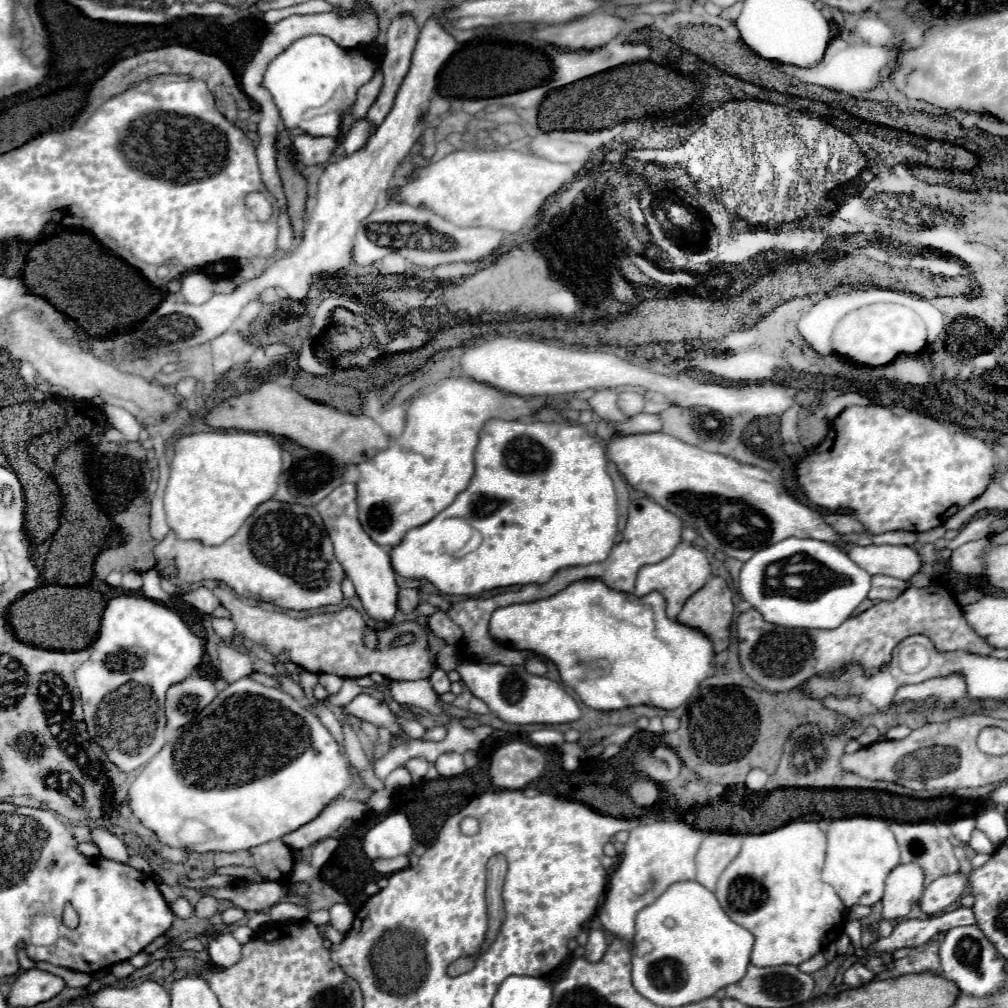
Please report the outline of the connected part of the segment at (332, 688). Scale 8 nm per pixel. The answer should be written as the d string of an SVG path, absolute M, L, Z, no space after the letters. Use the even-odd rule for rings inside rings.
M320 673L318 675L318 683L328 691L328 695L336 695L340 691L340 677L332 675L332 673Z

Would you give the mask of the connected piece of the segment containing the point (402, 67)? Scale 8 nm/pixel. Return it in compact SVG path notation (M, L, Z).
M400 15L400 19L396 19L396 23L388 27L386 47L384 47L386 53L382 59L384 81L382 81L378 99L374 101L374 105L370 107L366 115L370 123L380 125L384 117L390 113L394 105L394 97L400 89L400 83L410 69L416 39L418 39L418 27L416 23L412 23L412 19L408 19L408 15Z

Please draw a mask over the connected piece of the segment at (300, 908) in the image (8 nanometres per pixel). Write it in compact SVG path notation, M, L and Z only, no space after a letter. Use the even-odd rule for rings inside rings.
M278 903L268 911L270 919L276 923L296 923L304 921L308 917L308 909L304 905L294 905L294 903Z

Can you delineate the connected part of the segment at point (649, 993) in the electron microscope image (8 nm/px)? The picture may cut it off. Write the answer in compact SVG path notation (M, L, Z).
M684 881L684 883L674 883L672 887L668 887L668 891L664 895L660 895L660 899L656 899L656 903L644 907L638 917L636 917L636 935L632 939L632 983L636 987L636 991L640 991L640 995L644 995L646 999L650 999L654 1005L660 1005L660 1007L682 1007L682 1005L688 1005L688 1003L696 1003L696 1001L702 1001L702 999L708 999L712 997L716 991L724 989L726 985L732 985L736 981L740 981L746 973L746 967L750 963L750 951L752 951L752 945L754 945L754 937L748 929L740 927L738 923L734 923L726 911L720 907L716 895L712 891L708 891L704 885L696 883L696 881Z

